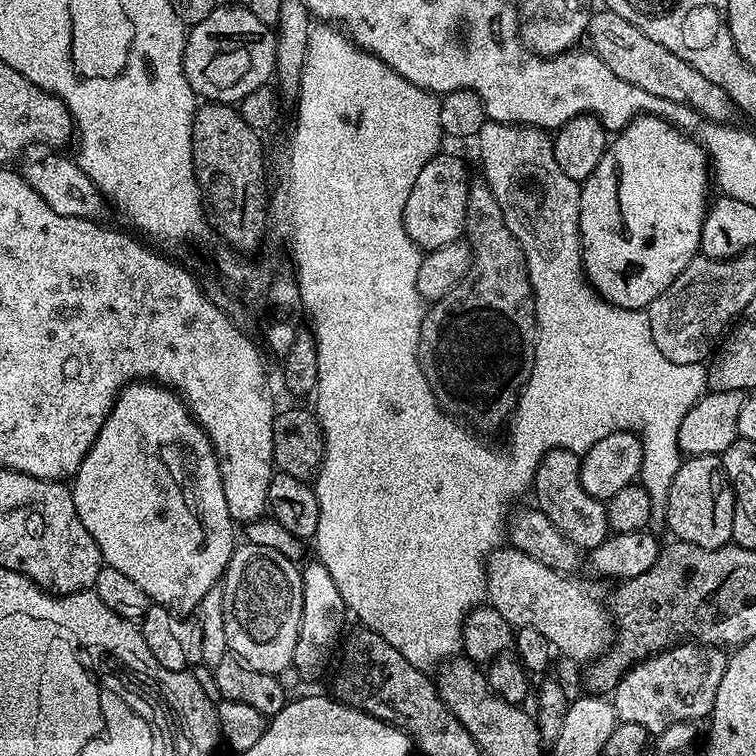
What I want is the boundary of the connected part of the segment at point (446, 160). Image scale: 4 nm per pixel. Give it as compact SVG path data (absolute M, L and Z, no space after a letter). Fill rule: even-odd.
M438 154L433 160L426 162L426 166L422 166L422 174L418 174L414 190L410 190L406 198L406 234L421 250L457 243L464 234L470 175L468 176L467 166L458 157L444 155Z

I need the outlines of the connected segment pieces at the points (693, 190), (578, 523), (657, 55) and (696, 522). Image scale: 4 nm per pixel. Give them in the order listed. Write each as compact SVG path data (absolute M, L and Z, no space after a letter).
M643 114L631 120L621 132L615 133L614 139L609 143L608 149L602 154L602 162L598 162L598 166L594 166L594 174L590 174L580 184L580 254L584 261L584 274L588 277L589 284L592 285L593 292L597 296L601 296L606 302L610 302L614 306L622 306L623 308L639 308L647 309L650 302L654 302L654 298L658 298L658 294L662 294L662 290L666 290L666 286L670 286L670 282L674 282L674 278L678 278L678 274L682 274L682 270L686 270L686 266L697 256L700 250L700 235L702 234L702 222L704 215L708 213L708 205L710 203L710 195L708 196L708 180L710 184L710 157L699 143L689 133L680 131L675 124L668 123L660 116L645 116Z
M549 448L536 467L536 476L532 479L531 491L536 492L535 507L539 508L550 522L554 522L554 530L568 539L578 550L591 550L596 548L610 534L605 501L590 498L586 490L582 490L580 481L580 456L574 452L567 452L565 448Z
M607 10L593 11L588 17L586 40L589 40L591 51L595 52L622 82L630 82L630 86L638 86L638 90L646 90L646 94L654 94L658 98L666 98L670 102L688 104L694 111L708 122L728 122L733 119L734 107L732 99L722 90L722 86L714 86L710 78L698 74L690 62L682 62L678 54L670 54L666 46L658 46L651 38L646 38L638 26L630 26L626 18Z
M690 456L681 463L680 469L674 474L674 482L670 482L668 491L668 528L675 539L685 540L694 546L703 548L720 548L732 540L734 526L734 506L736 496L732 492L732 483L724 469L724 461L720 456Z

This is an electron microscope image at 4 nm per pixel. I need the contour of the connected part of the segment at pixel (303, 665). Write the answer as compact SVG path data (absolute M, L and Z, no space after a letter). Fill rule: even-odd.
M312 558L308 565L303 565L300 568L300 577L302 578L302 622L298 626L298 642L294 642L292 666L297 668L298 674L301 675L304 682L309 682L315 676L323 674L324 667L327 666L328 659L332 656L332 651L335 648L337 651L338 645L342 640L340 631L344 628L346 609L342 594L338 594L338 586L334 586L334 578L330 578L330 570L326 570L326 566L320 563L319 559Z

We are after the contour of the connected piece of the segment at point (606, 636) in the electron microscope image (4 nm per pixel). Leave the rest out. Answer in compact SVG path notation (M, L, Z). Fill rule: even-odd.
M501 546L486 558L488 570L487 603L513 629L533 628L546 638L557 653L572 660L591 662L608 651L614 640L614 624L606 611L588 592L583 592L567 575L534 562L530 554L522 554L511 546Z

